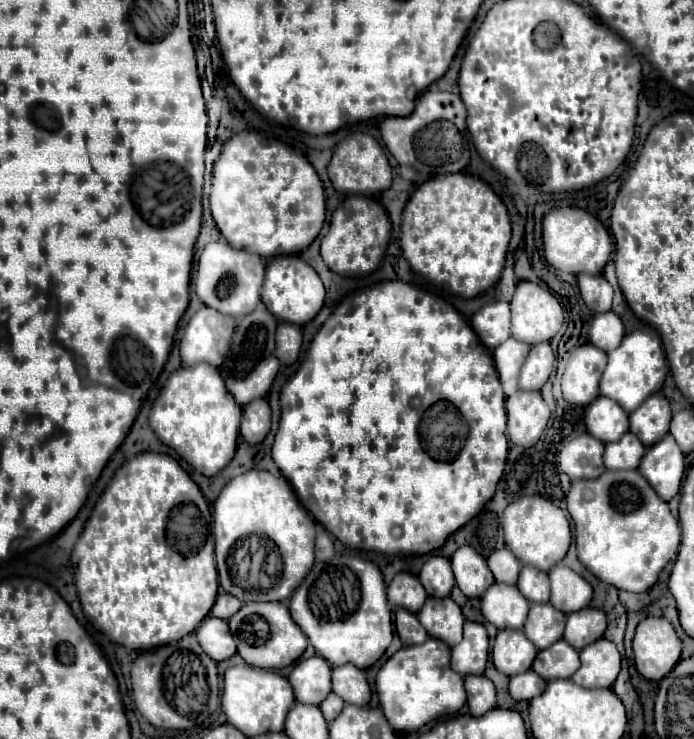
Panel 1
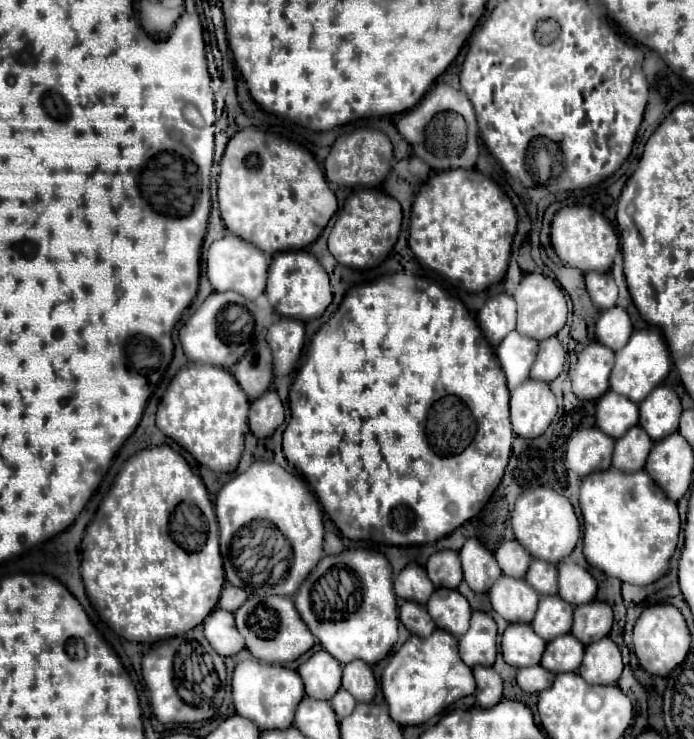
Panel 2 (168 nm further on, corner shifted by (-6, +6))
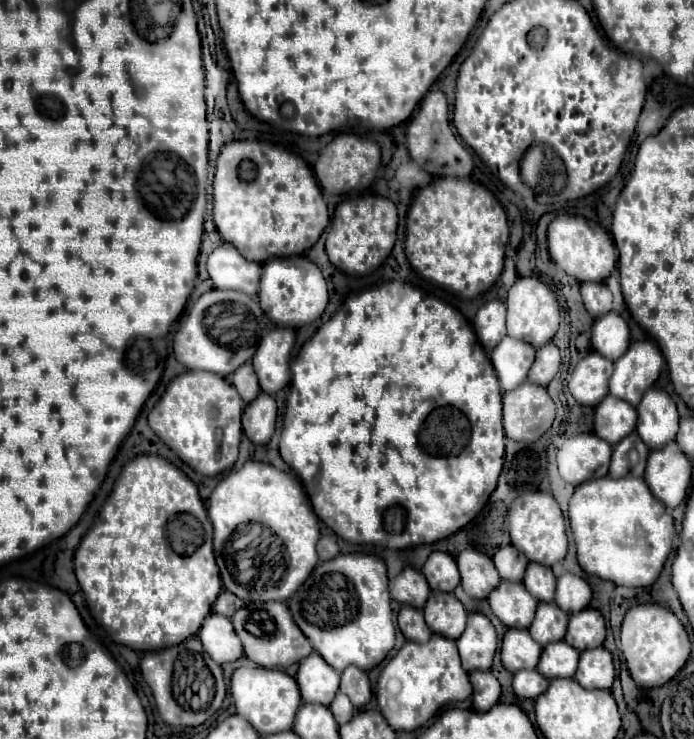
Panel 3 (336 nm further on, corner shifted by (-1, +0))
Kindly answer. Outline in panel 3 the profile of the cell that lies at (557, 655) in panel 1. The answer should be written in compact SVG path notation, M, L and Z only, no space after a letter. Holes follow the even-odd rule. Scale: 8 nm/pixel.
M557 641L543 647L537 671L543 673L543 677L573 677L579 663L579 651L571 649L565 641Z

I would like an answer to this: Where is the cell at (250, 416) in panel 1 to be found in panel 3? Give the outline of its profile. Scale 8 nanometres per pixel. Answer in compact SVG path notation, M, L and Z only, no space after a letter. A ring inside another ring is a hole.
M259 393L259 397L255 397L255 401L251 401L243 411L243 431L253 443L267 445L275 431L275 419L277 405L273 395Z

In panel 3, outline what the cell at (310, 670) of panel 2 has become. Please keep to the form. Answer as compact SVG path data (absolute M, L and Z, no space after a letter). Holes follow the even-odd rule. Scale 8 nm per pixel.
M315 651L299 663L297 683L305 703L331 705L339 689L339 679L341 673L335 671L331 665L327 665L323 657Z

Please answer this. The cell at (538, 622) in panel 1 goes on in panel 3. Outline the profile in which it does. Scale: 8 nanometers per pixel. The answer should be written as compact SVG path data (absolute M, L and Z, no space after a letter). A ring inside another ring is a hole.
M539 603L529 633L541 647L545 647L547 643L561 641L565 637L567 621L569 615L563 613L555 603Z

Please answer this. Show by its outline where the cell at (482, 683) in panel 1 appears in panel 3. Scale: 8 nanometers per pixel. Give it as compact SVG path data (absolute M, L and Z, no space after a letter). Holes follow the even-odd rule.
M471 671L469 679L473 685L473 707L477 711L491 709L491 705L495 705L501 695L499 681L491 671Z

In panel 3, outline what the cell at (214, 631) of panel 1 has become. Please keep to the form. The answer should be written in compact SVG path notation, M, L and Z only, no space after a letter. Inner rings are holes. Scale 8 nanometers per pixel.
M209 613L197 635L203 643L203 649L207 649L209 657L219 665L237 661L243 655L243 645L237 633L233 631L229 617L223 617L219 613Z

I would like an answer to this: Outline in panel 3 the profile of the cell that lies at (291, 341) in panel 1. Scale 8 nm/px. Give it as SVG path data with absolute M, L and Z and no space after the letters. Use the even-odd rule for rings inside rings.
M277 327L269 331L253 357L253 369L257 373L259 385L265 393L275 395L291 381L291 349L295 341L295 331L291 327Z

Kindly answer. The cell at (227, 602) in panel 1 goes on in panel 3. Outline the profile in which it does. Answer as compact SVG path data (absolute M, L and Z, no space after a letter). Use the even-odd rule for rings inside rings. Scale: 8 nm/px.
M221 591L219 597L217 597L217 601L215 601L215 605L213 605L213 611L219 613L219 615L225 615L225 617L233 617L235 609L241 609L243 605L245 603L239 597L235 597L233 593Z

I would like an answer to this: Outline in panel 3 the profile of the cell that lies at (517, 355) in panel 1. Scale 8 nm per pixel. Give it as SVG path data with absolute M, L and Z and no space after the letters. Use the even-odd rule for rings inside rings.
M506 334L491 351L491 363L497 371L503 391L511 391L527 381L527 371L535 359L535 347Z

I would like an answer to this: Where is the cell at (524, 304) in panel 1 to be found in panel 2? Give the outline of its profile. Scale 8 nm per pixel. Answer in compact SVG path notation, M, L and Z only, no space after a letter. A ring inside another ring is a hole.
M526 273L514 293L514 301L518 303L516 331L520 331L520 335L528 335L536 341L544 341L556 335L566 324L566 315L568 315L566 295L562 287L558 287L550 277L544 277L538 273Z

